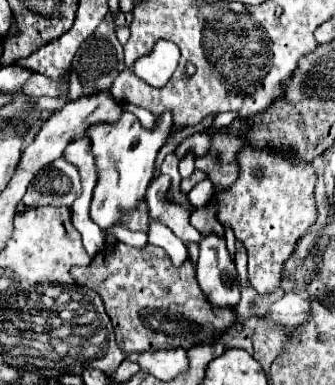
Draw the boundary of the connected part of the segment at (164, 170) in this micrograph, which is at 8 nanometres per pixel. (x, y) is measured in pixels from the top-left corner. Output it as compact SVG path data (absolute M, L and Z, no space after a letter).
M167 155L165 161L161 163L161 174L169 175L173 179L173 191L175 191L175 195L183 197L183 193L179 189L181 177L179 177L179 171L177 171L177 163L179 163L179 159L175 155Z

